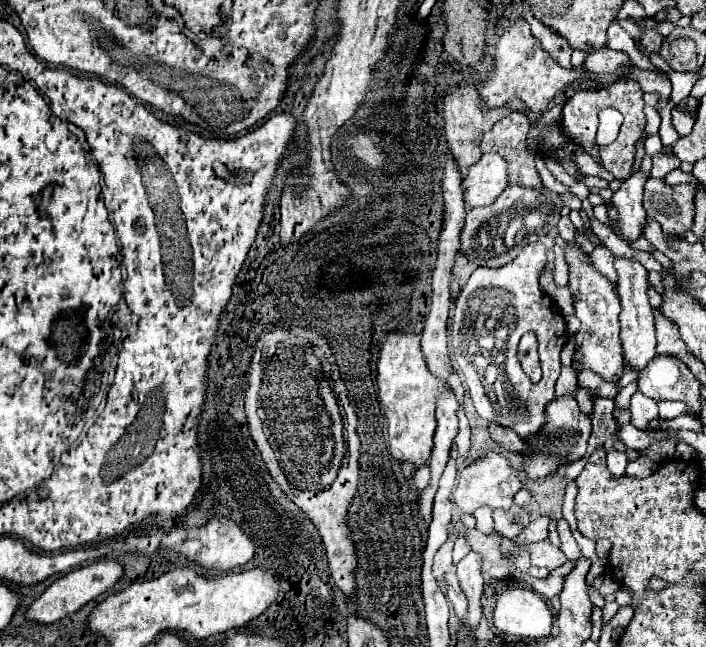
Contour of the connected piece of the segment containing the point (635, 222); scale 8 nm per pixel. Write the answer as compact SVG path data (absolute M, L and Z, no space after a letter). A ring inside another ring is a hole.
M637 172L623 180L621 188L615 192L613 202L617 206L617 218L615 218L615 232L623 236L627 242L635 242L639 236L643 236L643 228L647 222L647 212L641 204L643 198L643 184L647 176Z

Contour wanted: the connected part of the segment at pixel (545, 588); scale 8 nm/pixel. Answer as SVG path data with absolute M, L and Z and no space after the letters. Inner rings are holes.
M565 562L563 566L555 568L549 576L545 579L538 579L529 575L523 574L523 582L525 582L532 590L535 590L539 596L543 598L551 598L553 594L559 594L561 588L563 588L563 576L567 570L571 570L573 564L571 562Z

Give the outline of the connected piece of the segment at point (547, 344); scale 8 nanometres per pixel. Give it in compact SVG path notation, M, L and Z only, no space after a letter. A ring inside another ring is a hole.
M537 242L527 244L519 256L505 266L477 268L455 300L449 330L453 358L463 374L477 414L487 422L513 428L525 438L543 426L545 406L555 398L559 354L569 336L555 302L539 286L539 270L545 262L545 246ZM529 330L533 330L538 339L542 378L537 384L527 378L517 358L517 344Z

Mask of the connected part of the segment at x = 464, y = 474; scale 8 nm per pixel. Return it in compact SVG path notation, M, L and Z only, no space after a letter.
M487 454L483 460L465 466L459 470L457 476L457 488L453 492L453 504L463 512L463 514L473 514L479 506L489 506L489 508L511 508L515 494L523 488L517 472L509 466L509 460L499 456L499 454Z

